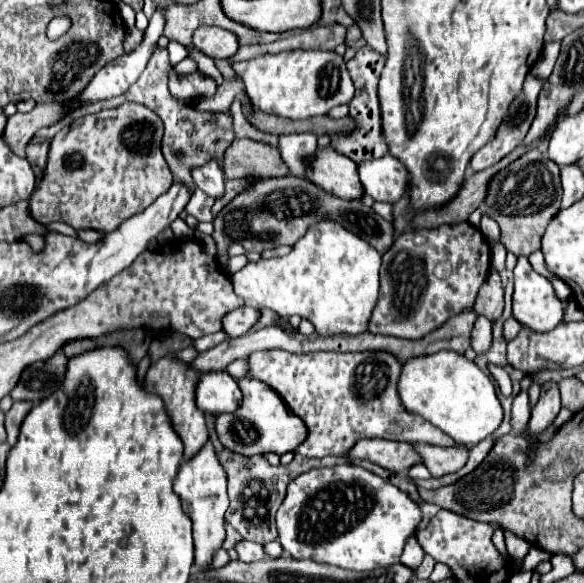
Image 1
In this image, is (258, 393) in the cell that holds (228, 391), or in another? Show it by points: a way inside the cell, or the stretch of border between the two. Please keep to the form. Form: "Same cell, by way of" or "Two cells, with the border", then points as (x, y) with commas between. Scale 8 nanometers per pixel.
Two cells, with the border (216, 415), (232, 413), (240, 407), (240, 404), (242, 403), (242, 391), (238, 386), (238, 381)

